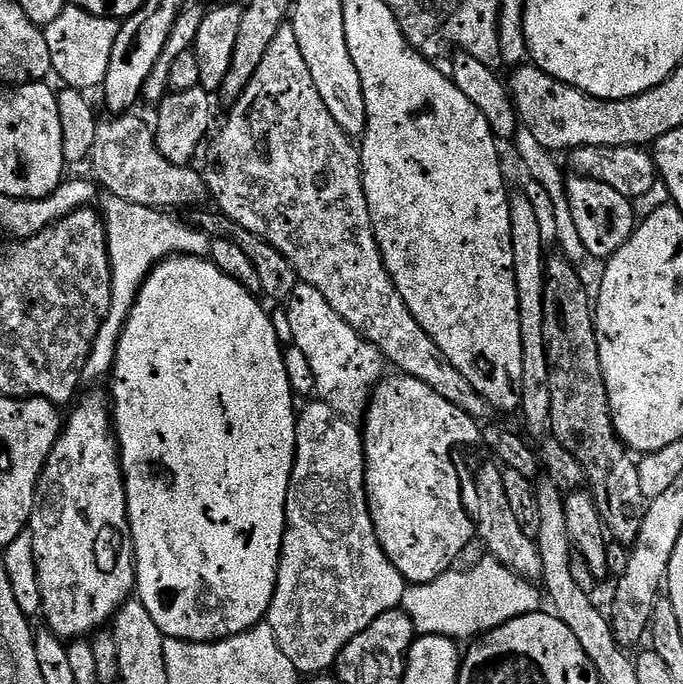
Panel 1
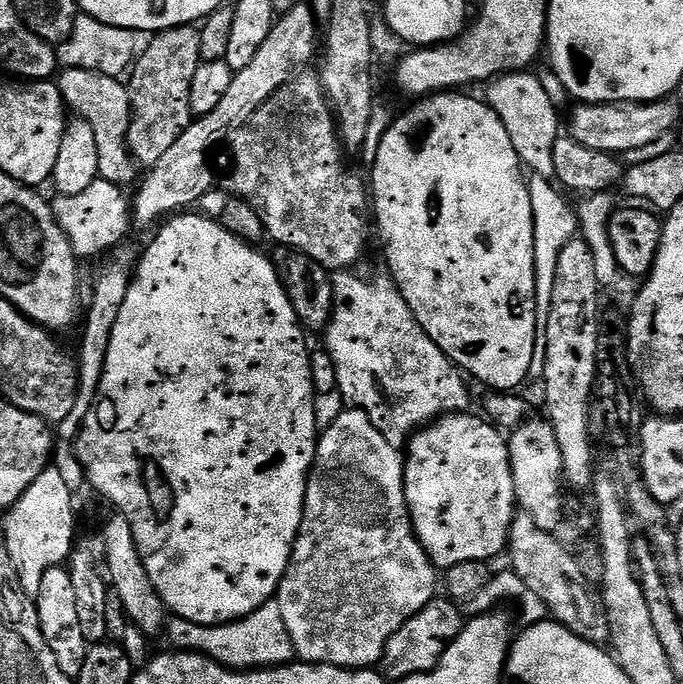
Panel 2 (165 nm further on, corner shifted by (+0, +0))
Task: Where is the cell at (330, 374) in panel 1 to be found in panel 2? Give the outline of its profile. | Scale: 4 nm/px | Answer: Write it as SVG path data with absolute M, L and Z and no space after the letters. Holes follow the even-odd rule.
M352 270L331 273L332 312L322 336L328 343L328 356L336 367L336 380L341 390L348 392L352 399L349 401L353 405L363 406L378 426L384 426L389 416L393 426L401 428L405 434L445 414L465 411L469 407L468 388L464 385L465 377L461 369L422 330L410 306L393 284L391 275L383 274L373 280L363 280L356 274Z

